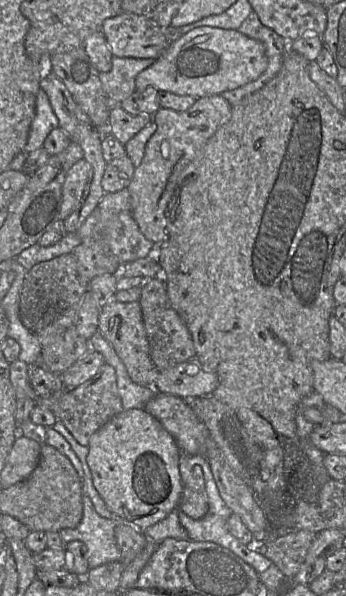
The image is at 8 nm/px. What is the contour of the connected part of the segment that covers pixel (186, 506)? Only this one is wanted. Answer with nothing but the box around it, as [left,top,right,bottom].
[177,451,209,520]

